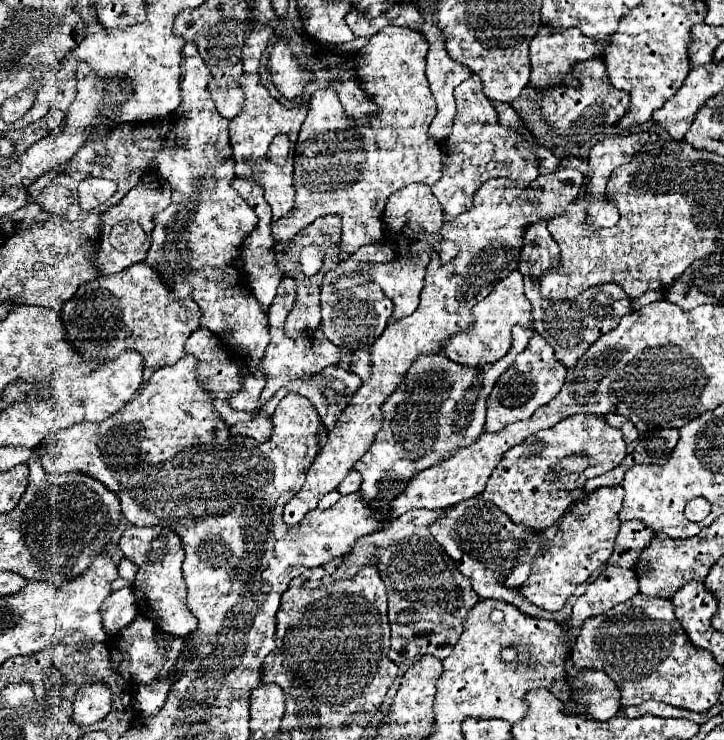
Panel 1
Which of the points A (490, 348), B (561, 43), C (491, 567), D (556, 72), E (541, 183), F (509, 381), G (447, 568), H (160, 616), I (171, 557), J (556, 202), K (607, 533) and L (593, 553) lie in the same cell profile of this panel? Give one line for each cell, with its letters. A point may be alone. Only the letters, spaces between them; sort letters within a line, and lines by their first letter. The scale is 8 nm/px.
A
B D
C
E J
F
G
H I
K L

